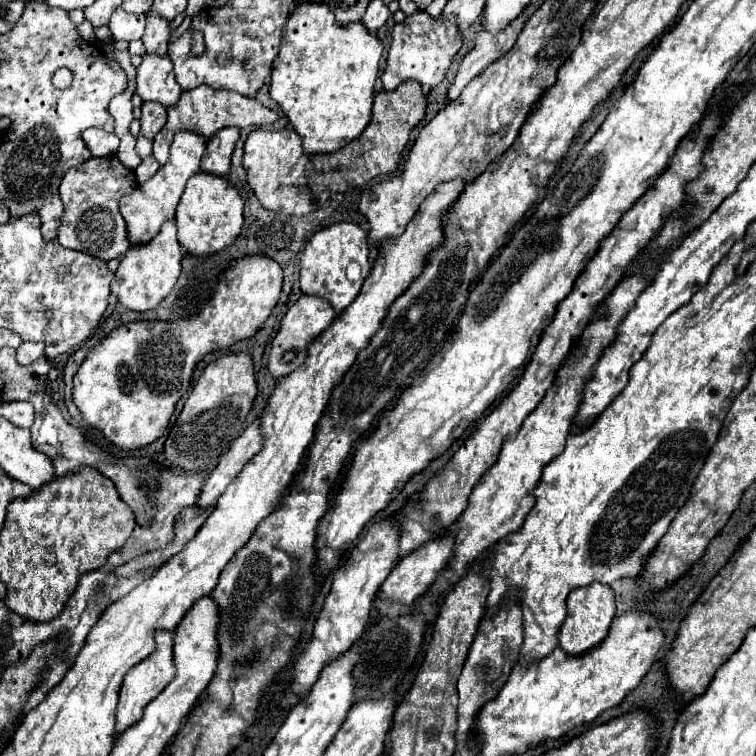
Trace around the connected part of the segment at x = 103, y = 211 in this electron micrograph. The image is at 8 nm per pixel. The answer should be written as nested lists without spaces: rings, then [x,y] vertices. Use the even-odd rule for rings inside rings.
[[[115,155],[109,157],[91,157],[89,161],[71,167],[59,187],[65,213],[59,227],[59,243],[67,249],[93,255],[101,261],[117,259],[125,255],[131,247],[127,239],[125,221],[119,213],[119,199],[133,193],[137,187],[135,173],[121,165]]]

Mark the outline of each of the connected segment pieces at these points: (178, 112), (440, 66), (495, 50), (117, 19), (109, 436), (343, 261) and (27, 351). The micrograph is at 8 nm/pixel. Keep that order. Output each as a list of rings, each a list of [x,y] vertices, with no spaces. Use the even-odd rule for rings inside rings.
[[[201,85],[193,91],[183,91],[179,103],[171,109],[167,109],[167,123],[165,127],[157,133],[155,141],[153,141],[153,157],[159,161],[159,165],[163,165],[169,157],[169,147],[173,143],[173,135],[175,131],[193,131],[205,139],[211,139],[211,135],[215,135],[219,129],[223,127],[237,127],[237,129],[245,129],[245,127],[265,127],[277,121],[277,113],[271,111],[269,107],[257,103],[255,99],[243,97],[239,93],[233,91],[215,91],[207,85]]]
[[[419,11],[415,15],[409,15],[403,23],[397,23],[393,29],[393,41],[387,57],[387,67],[381,75],[383,89],[393,91],[403,81],[413,79],[421,83],[423,93],[427,95],[431,89],[435,89],[447,75],[447,69],[453,63],[453,57],[461,49],[461,33],[453,21],[441,23],[439,19],[429,17],[425,11]]]
[[[533,3],[527,5],[527,9],[523,9],[523,13],[511,21],[511,25],[507,25],[507,29],[503,33],[487,33],[487,31],[479,31],[477,33],[477,41],[475,47],[467,53],[467,57],[461,61],[459,65],[459,73],[455,77],[455,81],[449,87],[447,97],[453,101],[459,97],[461,89],[477,75],[481,75],[493,61],[497,61],[499,57],[503,57],[517,41],[517,35],[521,33],[525,21],[529,19],[529,15],[533,13]]]
[[[117,9],[111,15],[109,21],[109,31],[117,41],[133,41],[133,39],[141,39],[143,37],[143,29],[145,29],[145,15],[131,15],[123,9]]]
[[[255,255],[233,263],[219,279],[217,289],[205,309],[185,321],[137,321],[127,323],[111,331],[99,345],[95,345],[73,379],[73,401],[83,419],[99,429],[107,441],[119,449],[141,449],[163,435],[177,401],[189,391],[195,365],[213,351],[227,351],[235,343],[253,337],[269,319],[273,307],[279,301],[283,285],[283,269],[269,257]]]
[[[335,223],[317,231],[307,243],[299,265],[299,285],[305,295],[323,297],[337,313],[341,313],[357,297],[369,271],[367,233],[357,223]]]
[[[23,343],[17,349],[17,361],[19,361],[19,365],[31,365],[39,357],[45,357],[45,345],[43,343]]]

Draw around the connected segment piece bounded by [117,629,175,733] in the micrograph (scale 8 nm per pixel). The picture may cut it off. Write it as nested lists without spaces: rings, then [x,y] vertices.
[[[155,631],[155,653],[151,657],[145,657],[139,665],[135,665],[131,671],[127,671],[121,691],[119,691],[119,705],[117,705],[117,733],[125,731],[127,727],[131,727],[135,721],[139,721],[139,717],[143,715],[143,707],[157,697],[165,685],[171,681],[171,677],[175,675],[175,667],[173,667],[173,635],[175,631]]]

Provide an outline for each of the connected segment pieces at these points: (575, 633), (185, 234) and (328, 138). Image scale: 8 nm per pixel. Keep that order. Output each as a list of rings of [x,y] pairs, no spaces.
[[[591,583],[587,587],[575,589],[567,597],[567,617],[559,629],[559,647],[567,655],[581,655],[593,649],[607,637],[613,617],[615,617],[615,595],[609,585]]]
[[[195,173],[181,195],[175,213],[177,239],[189,255],[213,255],[229,247],[243,227],[243,199],[227,177],[211,177],[209,173]]]
[[[323,3],[301,5],[289,15],[289,21],[283,29],[281,51],[273,63],[269,95],[273,101],[277,101],[283,113],[287,113],[289,123],[301,135],[305,153],[333,153],[357,139],[365,131],[365,125],[371,121],[375,97],[373,87],[379,75],[381,55],[383,45],[375,35],[371,35],[361,23],[339,25],[335,21],[335,15]]]

